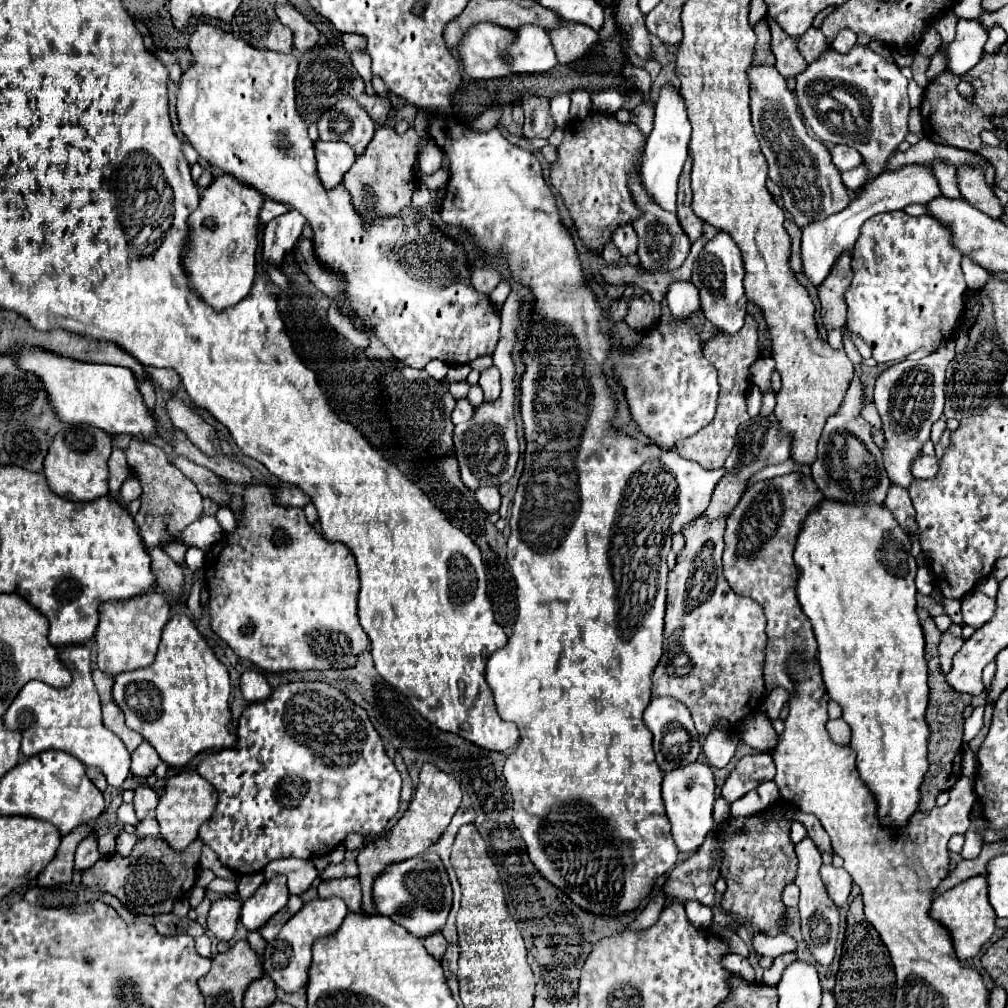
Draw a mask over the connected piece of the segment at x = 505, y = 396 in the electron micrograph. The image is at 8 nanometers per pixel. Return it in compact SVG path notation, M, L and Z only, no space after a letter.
M511 292L501 308L501 338L499 338L497 348L493 352L493 364L501 372L501 396L495 402L481 404L475 412L475 420L471 420L471 424L457 424L455 432L453 432L455 456L459 462L459 470L461 470L461 480L471 492L477 492L477 488L481 488L485 484L491 484L491 486L507 484L513 478L515 468L517 468L519 442L517 442L517 426L513 420L515 368L513 368L509 354L511 354L513 342L515 342L515 326L517 326L519 306L521 306L521 298Z

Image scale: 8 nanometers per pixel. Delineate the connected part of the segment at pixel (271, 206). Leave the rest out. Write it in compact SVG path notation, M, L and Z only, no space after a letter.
M265 200L265 204L263 204L263 214L259 214L259 216L261 216L261 220L267 224L269 220L283 216L285 212L289 212L289 206L285 206L285 204L281 204L281 202L275 202L275 200Z

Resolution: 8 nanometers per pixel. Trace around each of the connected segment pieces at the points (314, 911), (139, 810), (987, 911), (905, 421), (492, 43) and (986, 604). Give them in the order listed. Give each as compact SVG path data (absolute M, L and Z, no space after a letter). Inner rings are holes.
M317 898L313 902L307 902L305 908L301 908L291 920L287 920L287 924L281 928L277 938L273 942L269 942L265 946L265 952L263 952L265 974L271 976L271 980L277 984L277 988L281 988L287 994L293 994L293 992L299 992L301 988L307 986L311 960L313 960L311 958L313 942L319 938L333 936L341 928L345 916L347 916L347 906L343 904L343 900Z
M149 786L135 788L135 814L139 820L153 818L157 802L159 802L159 794L153 788L149 788Z
M983 874L971 876L969 880L963 880L961 884L945 890L941 896L937 896L933 900L931 916L935 920L939 920L951 932L953 946L955 946L959 960L965 962L965 960L973 958L979 952L979 948L995 932L995 918L997 916L989 904L989 898L987 898L987 876L983 876Z
M949 340L943 348L939 348L939 352L927 354L919 360L903 360L899 364L889 366L887 370L881 372L881 376L875 382L873 402L881 414L883 434L887 438L887 446L883 448L885 470L895 486L909 490L911 484L915 482L911 466L921 456L921 448L929 440L931 426L943 414L945 370L953 358L955 358L955 342Z
M475 24L467 30L467 36L463 36L457 52L463 60L463 68L465 72L475 78L475 80L493 80L493 78L505 78L511 76L511 60L507 58L509 48L513 46L513 42L517 40L517 34L509 28L497 26L497 24Z
M979 590L967 594L967 596L961 600L961 604L963 604L961 614L963 614L965 624L971 624L973 628L979 628L979 626L983 626L985 622L989 622L989 620L993 618L995 610L997 610L997 600L985 596L985 594L979 592Z

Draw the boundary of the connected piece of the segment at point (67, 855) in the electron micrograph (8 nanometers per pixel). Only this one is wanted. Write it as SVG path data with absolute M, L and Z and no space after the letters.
M83 826L83 828L75 828L75 832L69 832L67 836L61 838L61 846L55 854L55 858L45 866L45 870L39 874L37 884L41 888L47 886L59 886L63 882L71 882L71 874L73 874L73 854L77 844L89 834L91 826Z

